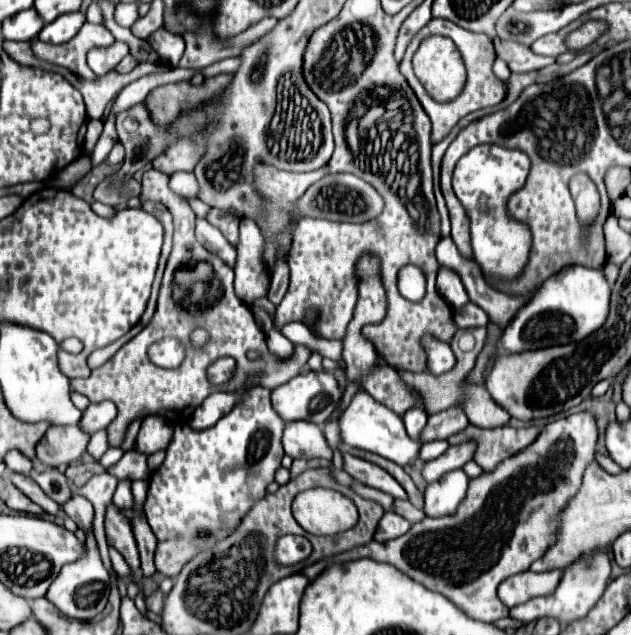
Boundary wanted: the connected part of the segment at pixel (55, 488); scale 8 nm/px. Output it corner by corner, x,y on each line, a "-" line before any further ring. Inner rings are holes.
47,468
45,472
31,472
31,478
43,488
43,492
49,496
49,498
53,498
55,502
59,502
59,504
63,504
63,502
67,502
67,498
71,498
73,496
73,490
71,490
71,486
69,486
69,478
65,476
65,474
61,474
61,472
57,472
57,470
53,470
53,468

